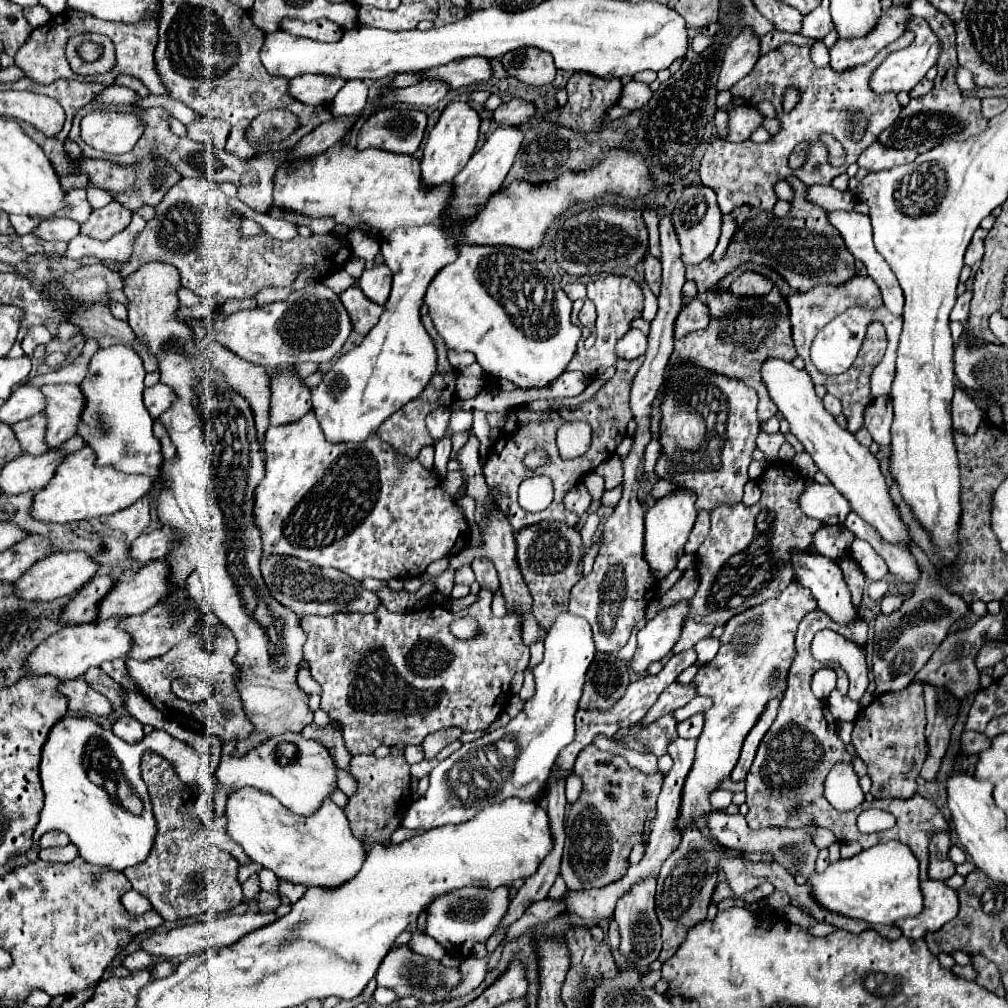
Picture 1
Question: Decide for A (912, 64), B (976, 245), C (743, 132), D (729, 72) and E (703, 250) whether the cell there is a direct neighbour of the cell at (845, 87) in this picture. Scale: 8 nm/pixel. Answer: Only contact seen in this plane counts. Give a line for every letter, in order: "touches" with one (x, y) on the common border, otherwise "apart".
A: touches (883, 60)
B: apart
C: touches (737, 142)
D: touches (746, 75)
E: touches (715, 195)

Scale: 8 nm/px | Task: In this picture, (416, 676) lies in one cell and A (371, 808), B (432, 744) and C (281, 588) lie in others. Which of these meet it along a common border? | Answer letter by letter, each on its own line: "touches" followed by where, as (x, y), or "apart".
A: touches (363, 753)
B: touches (441, 730)
C: touches (342, 612)

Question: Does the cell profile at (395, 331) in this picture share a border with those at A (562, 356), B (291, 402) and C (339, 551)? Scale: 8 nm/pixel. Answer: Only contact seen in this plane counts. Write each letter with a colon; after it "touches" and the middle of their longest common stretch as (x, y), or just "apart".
A: touches (439, 270)
B: touches (310, 398)
C: touches (337, 442)

